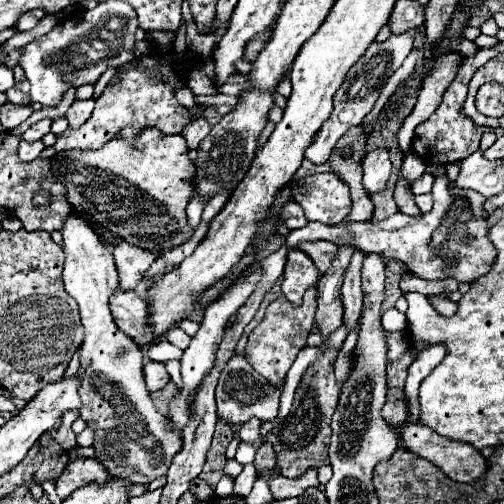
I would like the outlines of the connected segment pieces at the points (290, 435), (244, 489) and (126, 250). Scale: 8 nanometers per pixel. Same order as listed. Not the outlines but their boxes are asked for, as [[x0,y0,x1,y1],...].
[[268,348,340,478],[234,464,258,496],[112,236,156,290]]

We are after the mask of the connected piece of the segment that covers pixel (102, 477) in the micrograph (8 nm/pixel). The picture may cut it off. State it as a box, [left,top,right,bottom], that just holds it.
[56,458,108,500]

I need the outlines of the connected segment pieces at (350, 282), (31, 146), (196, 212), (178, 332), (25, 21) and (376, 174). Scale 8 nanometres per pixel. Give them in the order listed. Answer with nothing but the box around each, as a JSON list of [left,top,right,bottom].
[[342,250,362,332],[18,140,44,162],[188,198,206,228],[166,327,191,350],[14,12,38,32],[364,148,390,194]]

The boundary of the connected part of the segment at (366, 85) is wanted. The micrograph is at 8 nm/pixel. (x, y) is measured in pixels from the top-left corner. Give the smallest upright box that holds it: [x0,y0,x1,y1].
[304,32,414,164]

